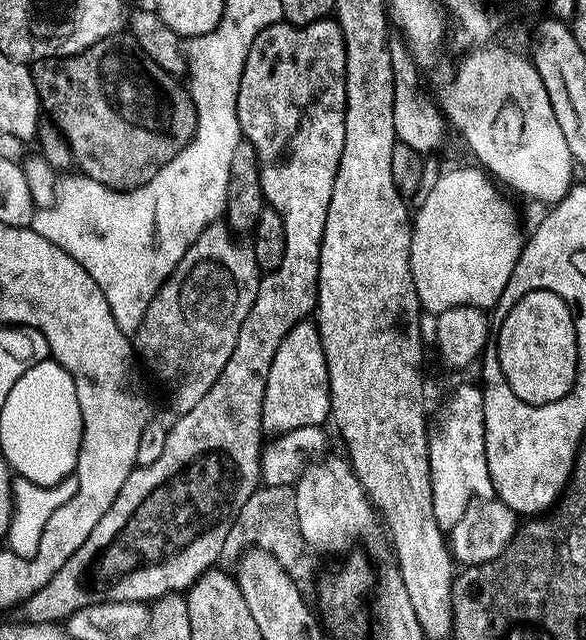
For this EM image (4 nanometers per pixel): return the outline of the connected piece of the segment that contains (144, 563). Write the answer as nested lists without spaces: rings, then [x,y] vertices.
[[[332,17],[321,18],[306,26],[293,26],[282,20],[255,36],[239,80],[237,115],[244,141],[251,143],[259,156],[261,191],[266,203],[279,212],[283,220],[287,236],[283,264],[262,277],[255,304],[251,304],[251,312],[247,312],[247,320],[243,320],[243,328],[239,328],[235,352],[231,352],[231,360],[227,360],[219,380],[211,384],[207,396],[203,396],[191,412],[180,415],[177,423],[168,427],[159,460],[137,466],[127,476],[123,488],[119,488],[119,496],[115,496],[115,504],[103,512],[103,520],[91,528],[91,536],[83,540],[79,552],[75,552],[75,556],[71,556],[71,560],[51,576],[47,585],[39,588],[39,592],[25,599],[24,621],[57,624],[79,609],[100,602],[149,604],[164,594],[188,591],[199,575],[218,565],[227,532],[236,523],[247,498],[256,492],[261,482],[261,413],[271,360],[275,360],[283,336],[306,321],[317,305],[319,252],[327,220],[327,204],[331,204],[331,188],[335,188],[335,172],[339,172],[345,140],[346,72],[343,32],[340,23]]]

